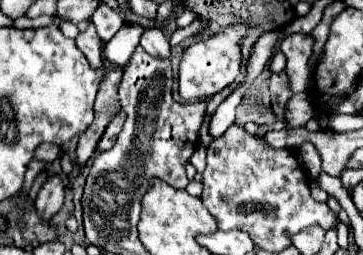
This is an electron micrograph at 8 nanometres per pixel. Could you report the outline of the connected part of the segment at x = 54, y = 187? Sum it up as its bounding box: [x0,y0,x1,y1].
[36,176,64,222]

